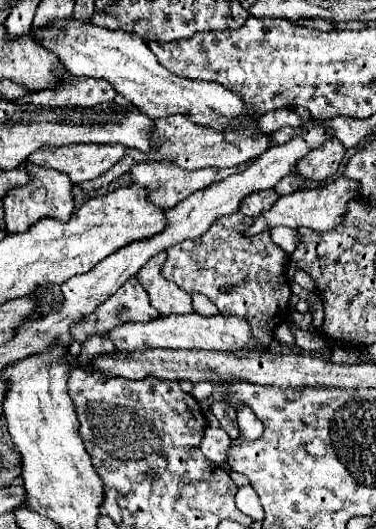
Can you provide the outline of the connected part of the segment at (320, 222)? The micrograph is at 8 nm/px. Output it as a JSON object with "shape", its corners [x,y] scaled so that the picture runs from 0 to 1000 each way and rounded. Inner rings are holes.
{"shape":[[[915,333],[883,340],[878,348],[851,348],[840,355],[809,355],[793,363],[777,363],[766,371],[745,371],[729,389],[718,397],[707,397],[707,405],[691,405],[676,412],[676,423],[649,435],[649,442],[691,442],[702,435],[734,431],[734,427],[771,427],[771,431],[830,431],[830,435],[878,435],[894,423],[904,423],[910,405],[920,401],[920,386],[941,374],[941,367],[952,363],[952,344],[936,344]]]}

